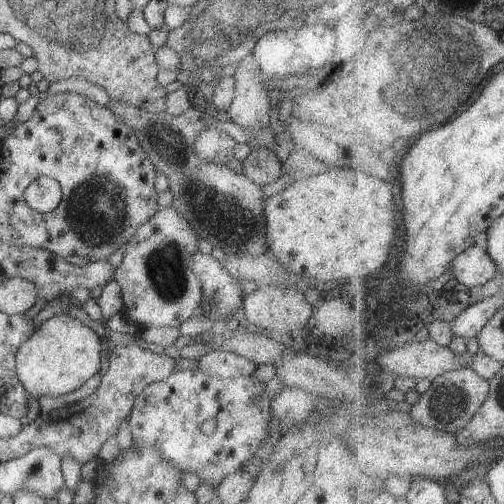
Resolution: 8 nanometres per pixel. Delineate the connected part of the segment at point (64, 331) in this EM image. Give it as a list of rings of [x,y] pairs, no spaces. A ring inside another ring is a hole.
[[[62,312],[46,320],[34,336],[18,348],[15,362],[16,376],[30,397],[58,397],[81,388],[101,370],[100,337],[74,316]]]

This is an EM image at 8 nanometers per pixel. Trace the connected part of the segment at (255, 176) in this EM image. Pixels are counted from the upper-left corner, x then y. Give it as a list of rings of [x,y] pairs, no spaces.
[[[268,148],[252,150],[243,166],[243,174],[260,187],[278,180],[283,172],[276,152]]]

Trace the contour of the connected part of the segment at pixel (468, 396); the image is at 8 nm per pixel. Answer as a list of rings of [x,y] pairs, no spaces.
[[[464,366],[453,372],[446,372],[433,381],[430,389],[421,396],[414,405],[412,421],[439,429],[458,433],[458,430],[466,428],[468,422],[476,417],[482,406],[488,401],[492,390],[491,380],[478,376],[472,366]]]

